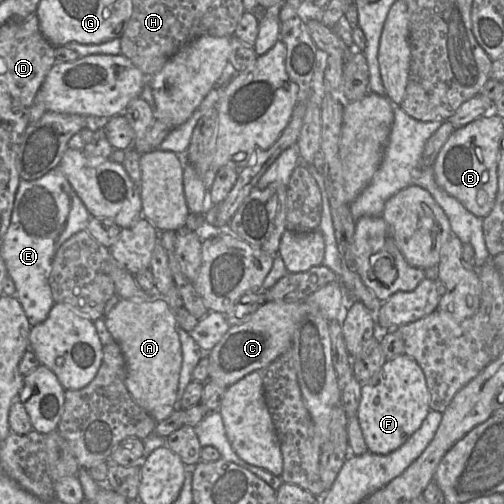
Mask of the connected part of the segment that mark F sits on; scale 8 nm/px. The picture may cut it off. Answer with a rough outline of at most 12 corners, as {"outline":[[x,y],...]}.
{"outline":[[402,354],[360,384],[368,451],[389,454],[430,411],[424,372]]}

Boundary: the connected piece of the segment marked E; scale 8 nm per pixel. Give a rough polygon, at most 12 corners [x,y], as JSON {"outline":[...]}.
{"outline":[[60,166],[20,180],[1,257],[31,327],[90,218]]}

